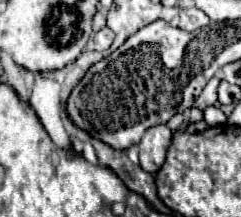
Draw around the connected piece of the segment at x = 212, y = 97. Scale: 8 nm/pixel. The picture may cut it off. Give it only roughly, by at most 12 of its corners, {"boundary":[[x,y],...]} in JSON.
{"boundary":[[219,76],[207,82],[201,96],[195,100],[195,108],[203,110],[217,104]]}

